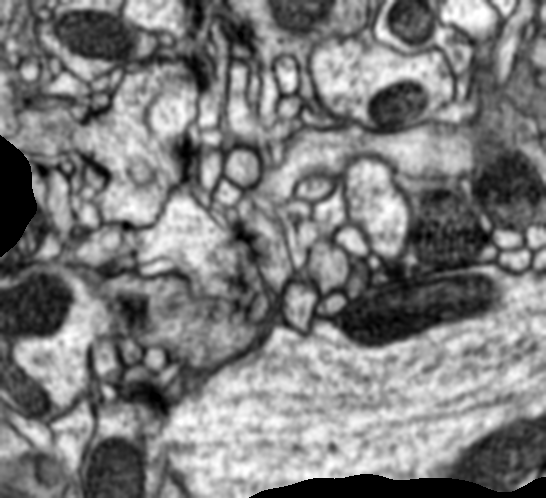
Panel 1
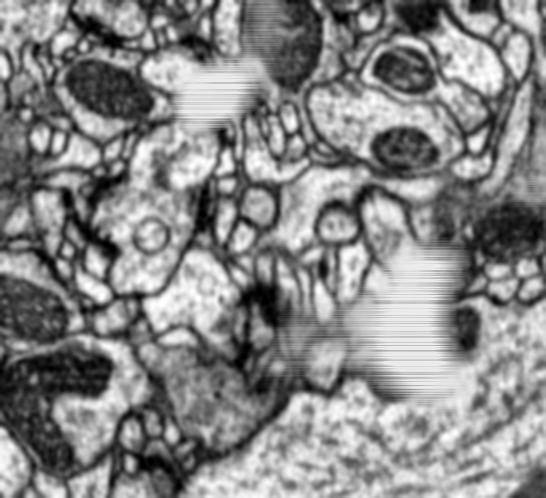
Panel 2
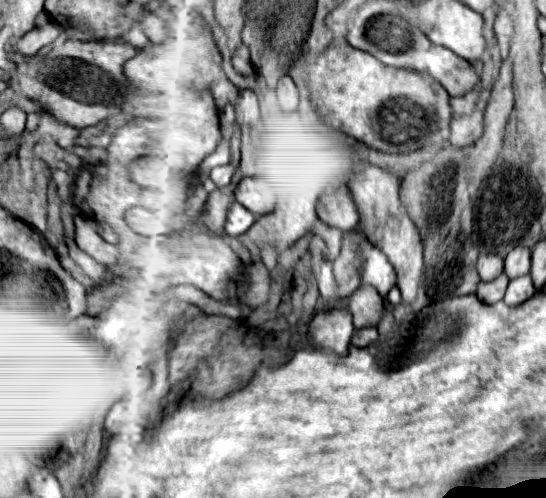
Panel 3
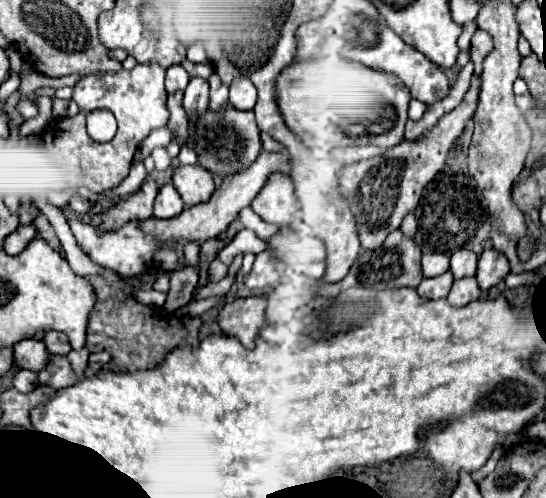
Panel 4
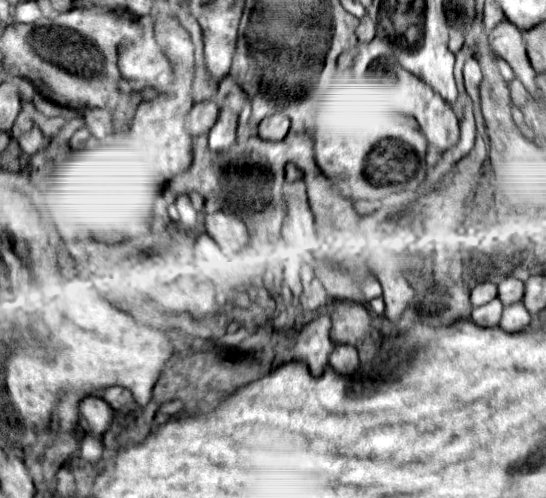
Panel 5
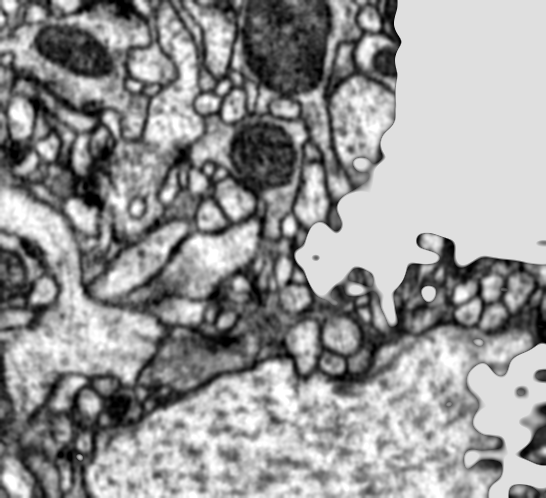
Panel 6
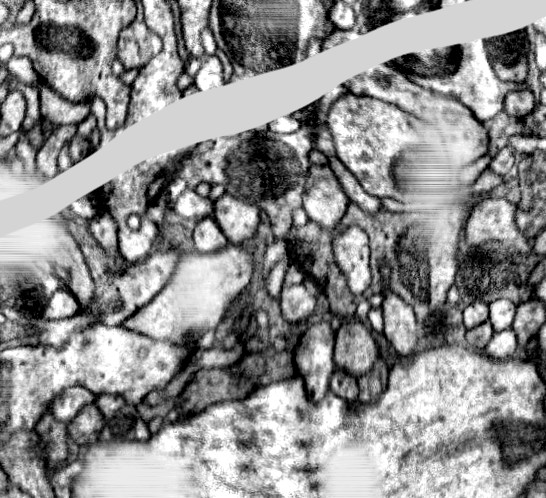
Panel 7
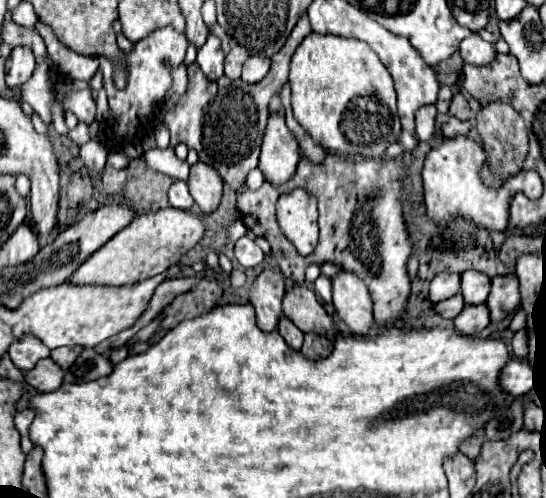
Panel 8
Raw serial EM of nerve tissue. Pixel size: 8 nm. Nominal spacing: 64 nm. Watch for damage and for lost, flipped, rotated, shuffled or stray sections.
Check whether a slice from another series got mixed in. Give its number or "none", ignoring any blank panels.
none

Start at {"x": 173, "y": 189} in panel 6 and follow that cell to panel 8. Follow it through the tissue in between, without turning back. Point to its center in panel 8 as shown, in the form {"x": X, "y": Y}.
{"x": 117, "y": 160}

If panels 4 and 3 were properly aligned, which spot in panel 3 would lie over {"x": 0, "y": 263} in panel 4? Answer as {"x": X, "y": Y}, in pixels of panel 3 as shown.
{"x": 82, "y": 327}

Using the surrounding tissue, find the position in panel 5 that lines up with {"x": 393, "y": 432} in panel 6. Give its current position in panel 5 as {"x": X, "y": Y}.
{"x": 409, "y": 437}

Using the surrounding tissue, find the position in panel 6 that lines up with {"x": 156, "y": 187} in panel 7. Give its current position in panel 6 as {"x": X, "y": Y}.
{"x": 163, "y": 169}

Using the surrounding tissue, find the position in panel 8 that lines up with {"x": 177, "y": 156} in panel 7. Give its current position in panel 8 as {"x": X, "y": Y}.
{"x": 165, "y": 101}

